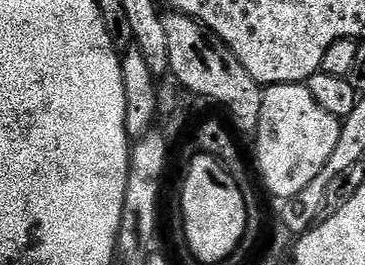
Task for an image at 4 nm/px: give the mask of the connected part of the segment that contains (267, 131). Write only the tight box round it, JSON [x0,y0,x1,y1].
[253,82,341,200]

